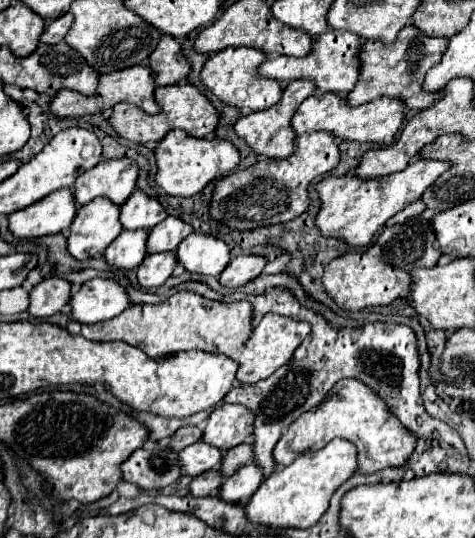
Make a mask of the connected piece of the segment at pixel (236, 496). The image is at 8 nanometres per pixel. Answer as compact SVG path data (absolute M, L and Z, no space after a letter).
M252 462L248 466L242 466L234 476L226 478L218 496L228 500L228 502L246 502L250 498L250 494L254 494L254 490L258 490L258 486L262 484L262 470L258 470L258 466Z

